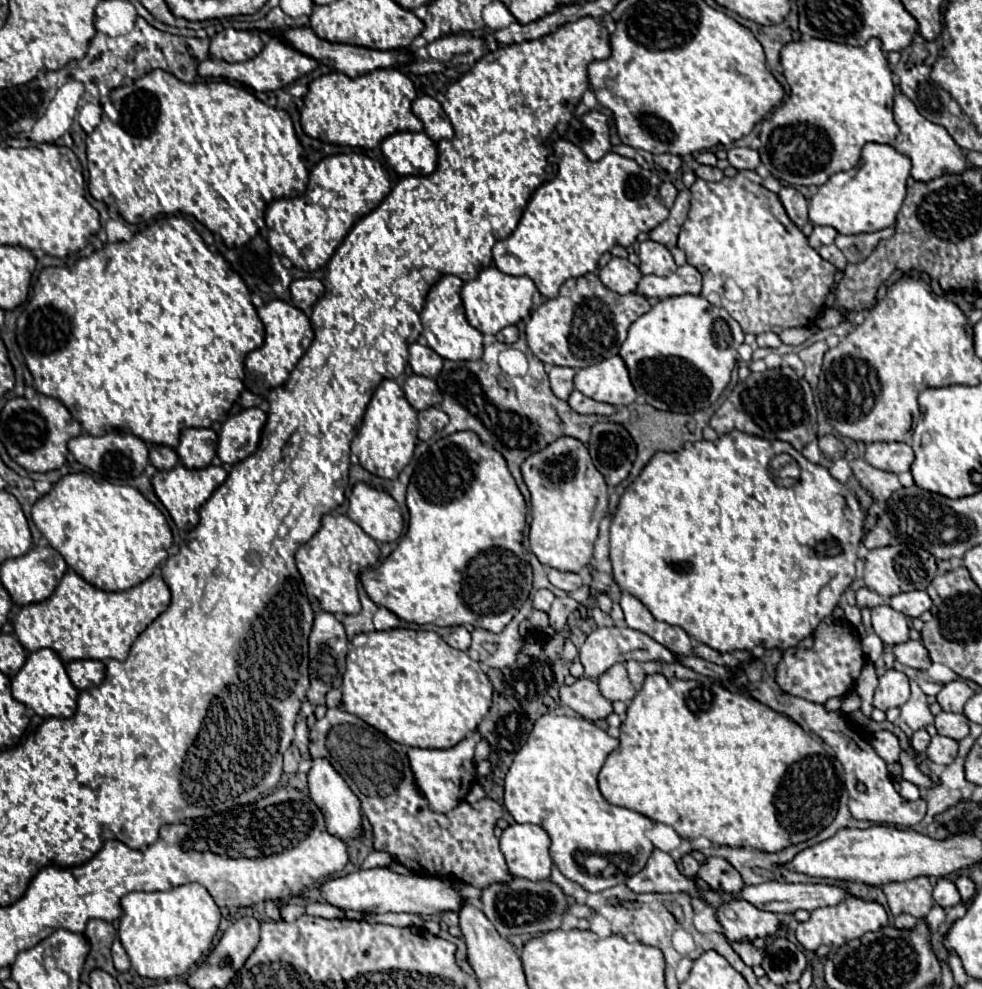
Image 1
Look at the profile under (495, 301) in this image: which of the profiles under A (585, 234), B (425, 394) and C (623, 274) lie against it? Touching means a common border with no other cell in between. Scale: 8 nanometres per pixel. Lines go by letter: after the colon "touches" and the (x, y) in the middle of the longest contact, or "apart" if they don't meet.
A: touches (515, 275)
B: apart
C: apart

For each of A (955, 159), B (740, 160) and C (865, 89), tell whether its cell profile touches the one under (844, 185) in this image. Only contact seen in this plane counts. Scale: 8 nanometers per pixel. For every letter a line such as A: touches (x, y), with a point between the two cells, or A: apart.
A: touches (906, 156)
B: apart
C: touches (857, 162)

